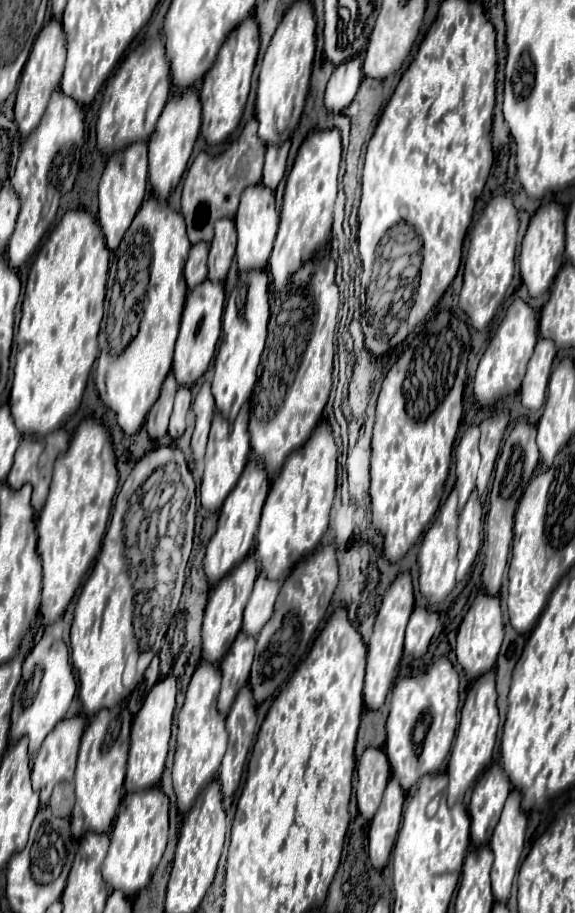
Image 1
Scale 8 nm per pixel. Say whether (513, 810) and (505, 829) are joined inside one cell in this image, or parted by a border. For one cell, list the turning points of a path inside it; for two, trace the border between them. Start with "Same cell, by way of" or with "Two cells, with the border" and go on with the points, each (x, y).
Same cell, by way of (508, 821)

